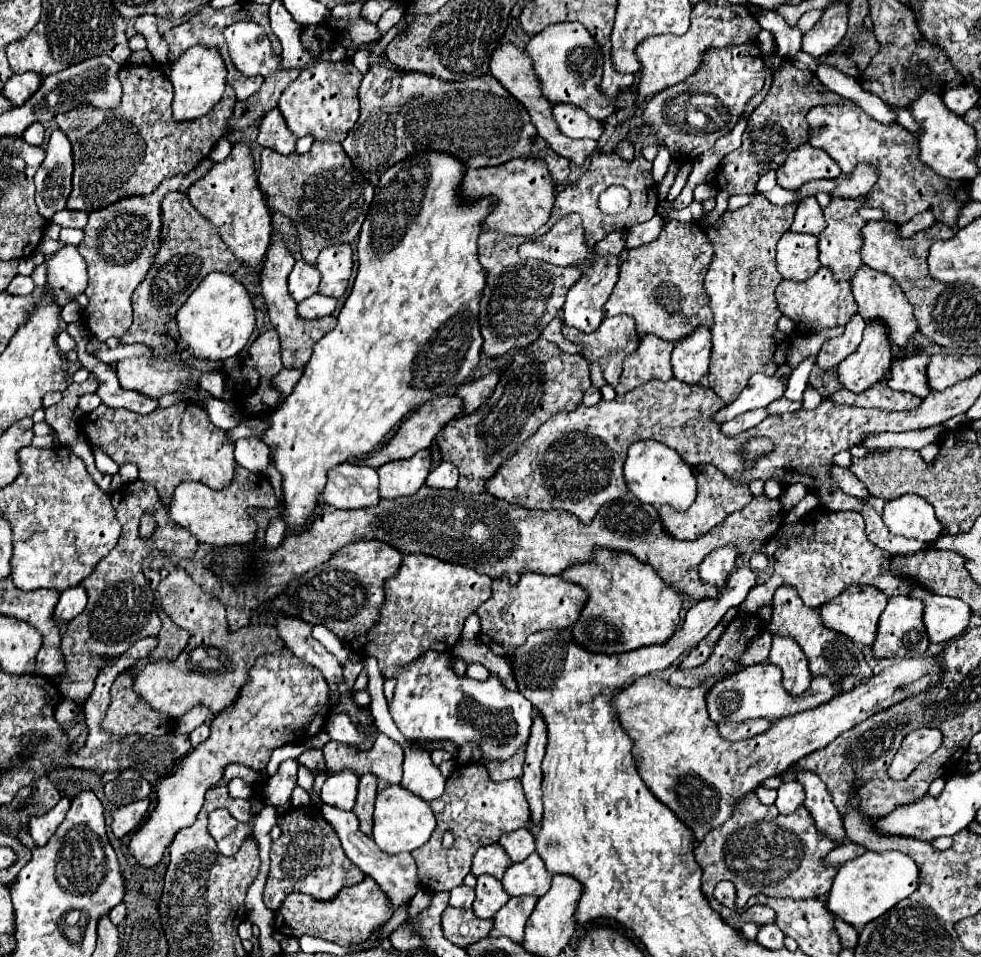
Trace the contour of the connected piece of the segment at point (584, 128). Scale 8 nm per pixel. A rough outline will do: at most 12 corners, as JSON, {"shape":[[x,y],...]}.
{"shape":[[555,103],[559,131],[599,139],[603,125],[573,103]]}

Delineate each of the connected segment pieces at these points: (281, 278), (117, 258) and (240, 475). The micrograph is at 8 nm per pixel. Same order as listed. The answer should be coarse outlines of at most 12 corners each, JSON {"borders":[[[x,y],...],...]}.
{"borders":[[[273,233],[261,295],[283,365],[303,367],[337,317],[307,321],[287,291],[295,259]],[[209,169],[151,195],[91,211],[81,321],[99,341],[133,323],[131,295],[159,251],[161,201]],[[237,465],[225,489],[179,483],[169,515],[213,547],[249,543],[251,507],[277,507],[265,475]]]}

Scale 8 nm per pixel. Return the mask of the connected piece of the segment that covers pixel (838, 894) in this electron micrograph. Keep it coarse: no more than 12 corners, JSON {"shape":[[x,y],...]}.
{"shape":[[909,855],[839,865],[827,907],[855,929],[919,885]]}

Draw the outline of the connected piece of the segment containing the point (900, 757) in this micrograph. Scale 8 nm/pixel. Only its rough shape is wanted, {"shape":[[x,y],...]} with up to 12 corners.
{"shape":[[921,727],[905,735],[889,765],[905,779],[941,745],[941,731]]}

